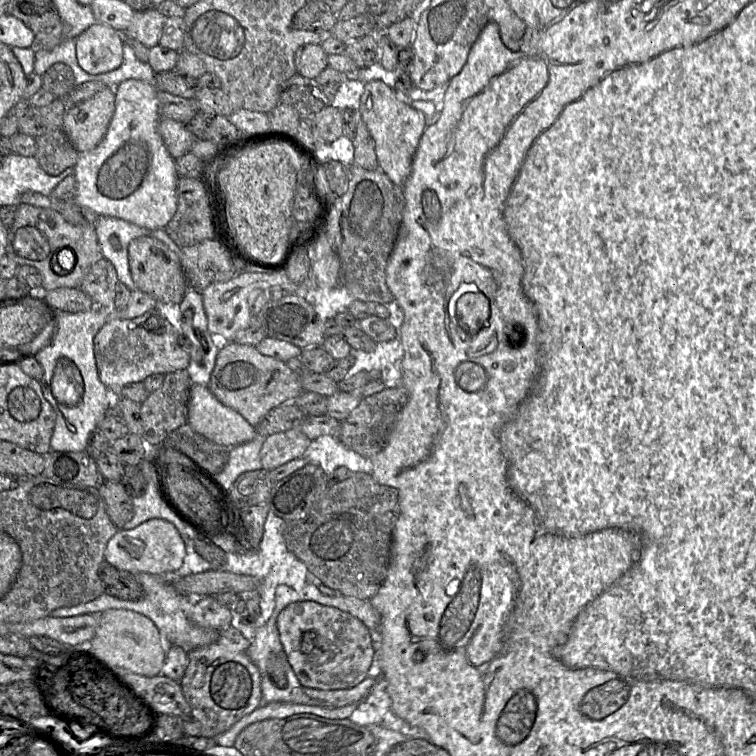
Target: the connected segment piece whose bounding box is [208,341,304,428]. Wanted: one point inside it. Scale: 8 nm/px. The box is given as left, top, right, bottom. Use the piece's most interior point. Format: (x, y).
(243, 379)

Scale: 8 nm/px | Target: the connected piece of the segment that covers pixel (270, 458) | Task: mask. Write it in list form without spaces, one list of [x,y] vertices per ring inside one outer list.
[[[299,428],[267,436],[259,454],[263,469],[270,471],[301,458],[310,443],[311,440]]]

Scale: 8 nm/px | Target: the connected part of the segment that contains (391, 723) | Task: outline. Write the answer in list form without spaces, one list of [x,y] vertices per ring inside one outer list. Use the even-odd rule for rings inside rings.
[[[384,678],[376,681],[368,696],[359,702],[349,719],[360,726],[376,724],[413,739],[430,741],[427,732],[411,725],[393,712],[387,692],[387,681]]]

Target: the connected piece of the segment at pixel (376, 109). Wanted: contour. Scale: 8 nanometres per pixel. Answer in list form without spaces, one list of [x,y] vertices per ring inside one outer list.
[[[380,80],[365,84],[359,113],[373,138],[378,169],[383,171],[394,184],[403,187],[411,173],[413,157],[426,129],[424,114],[400,101],[394,89]]]

